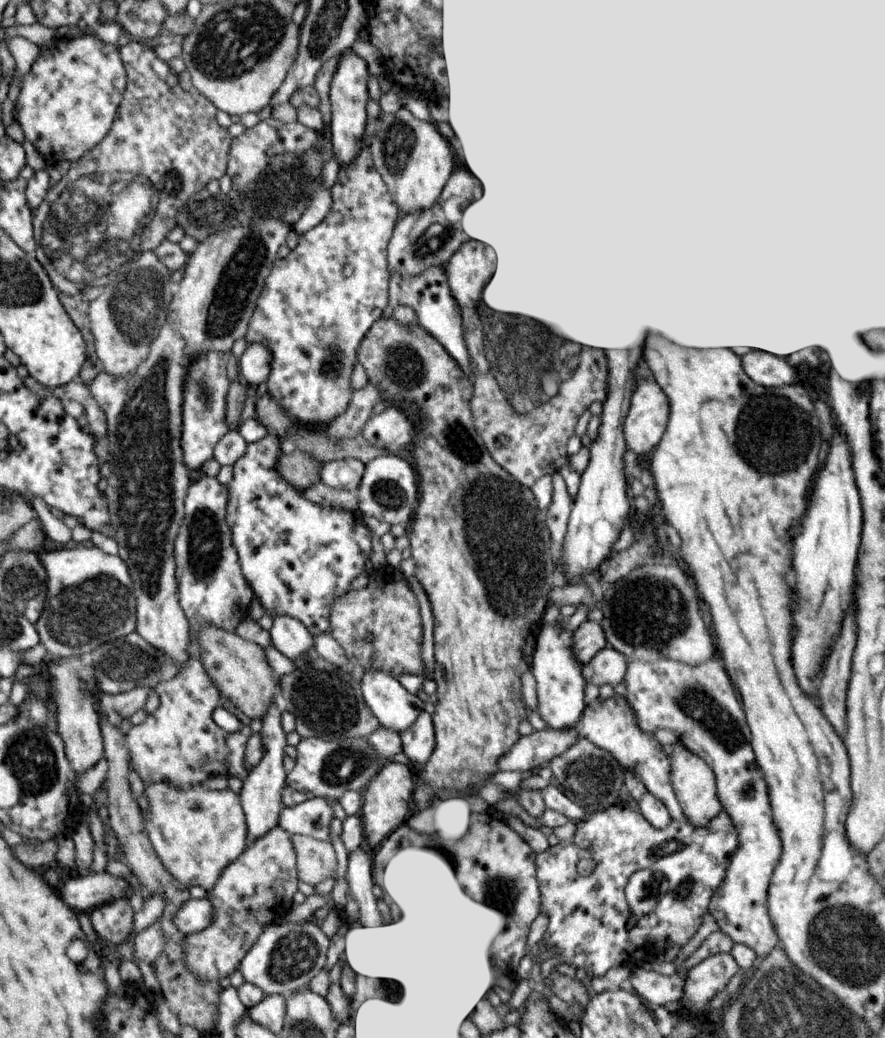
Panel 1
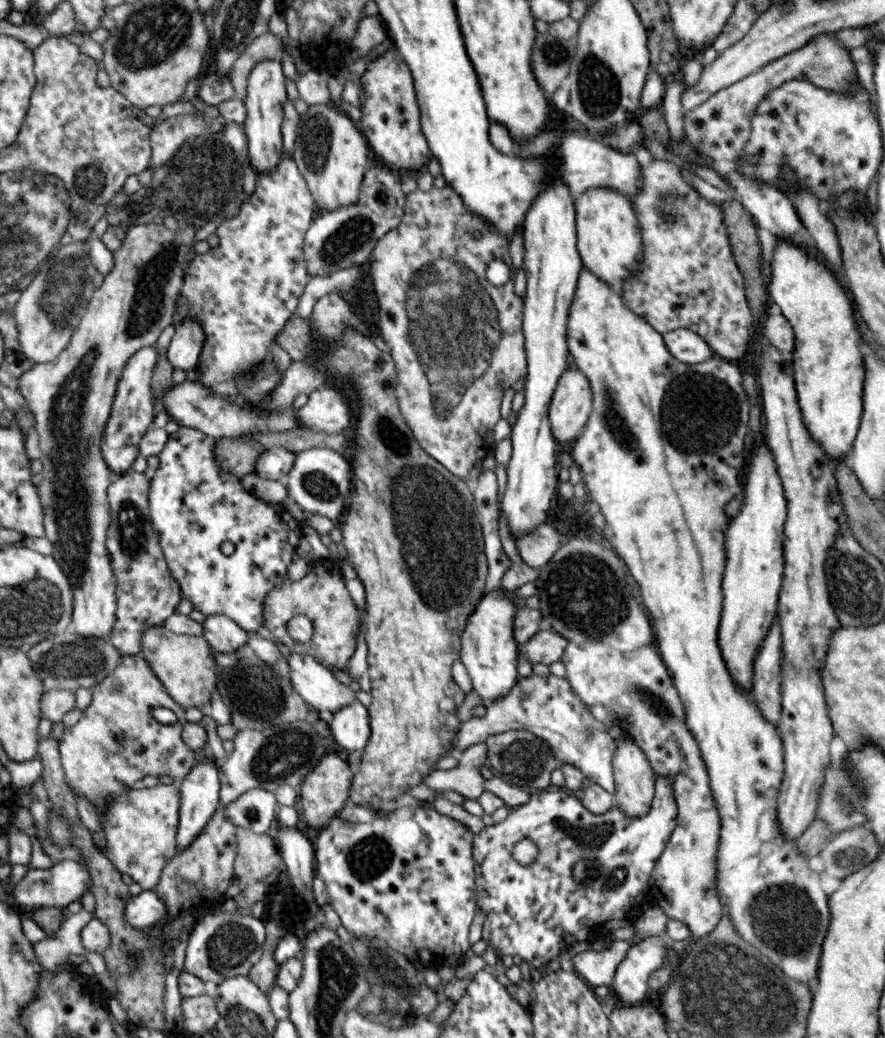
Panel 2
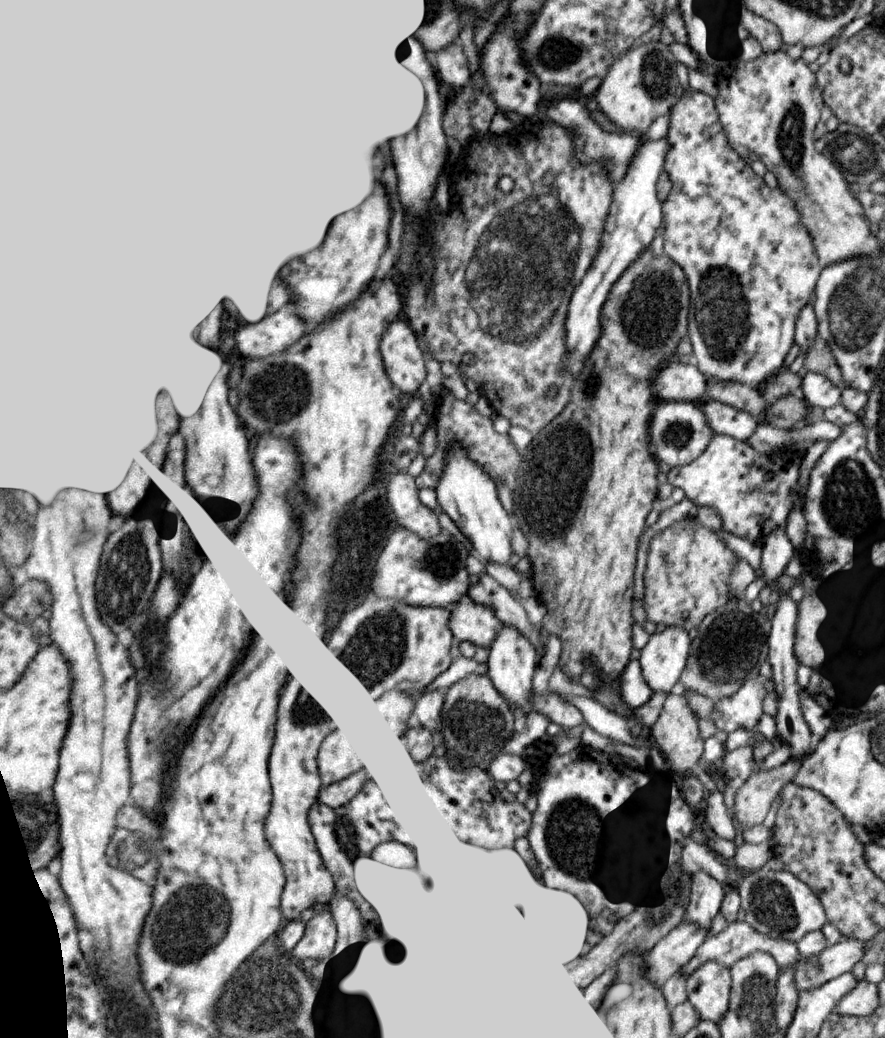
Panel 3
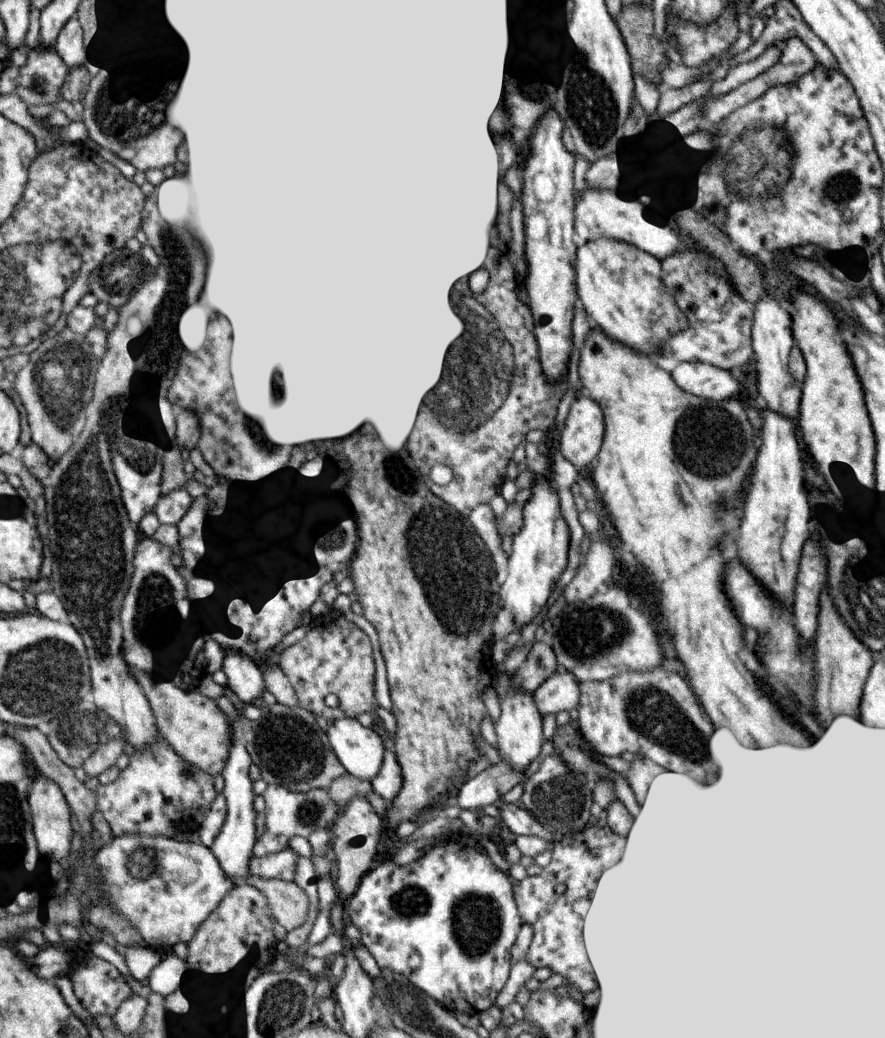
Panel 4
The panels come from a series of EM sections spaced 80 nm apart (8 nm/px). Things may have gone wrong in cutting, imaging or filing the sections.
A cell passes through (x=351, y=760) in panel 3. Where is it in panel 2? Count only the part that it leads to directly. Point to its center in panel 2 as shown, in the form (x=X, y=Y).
(x=634, y=780)

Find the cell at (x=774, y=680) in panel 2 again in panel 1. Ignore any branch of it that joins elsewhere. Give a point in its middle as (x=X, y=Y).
(x=836, y=675)

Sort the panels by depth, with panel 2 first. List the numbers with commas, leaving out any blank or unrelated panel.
2, 1, 4, 3

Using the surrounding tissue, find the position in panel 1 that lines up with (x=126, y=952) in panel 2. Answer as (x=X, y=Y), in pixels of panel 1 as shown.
(x=189, y=957)

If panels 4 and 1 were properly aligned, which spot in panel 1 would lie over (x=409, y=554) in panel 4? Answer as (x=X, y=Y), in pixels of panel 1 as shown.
(x=459, y=518)

